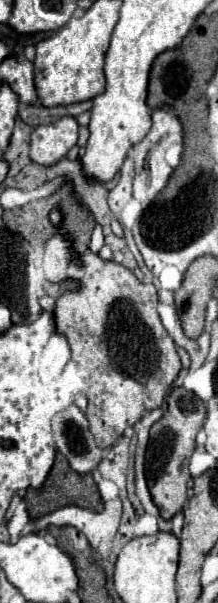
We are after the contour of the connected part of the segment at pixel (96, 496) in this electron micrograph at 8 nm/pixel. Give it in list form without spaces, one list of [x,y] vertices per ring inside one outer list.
[[[58,453],[44,485],[28,493],[28,511],[30,517],[42,517],[64,505],[78,505],[90,511],[100,511],[102,499],[92,475],[76,473]]]

